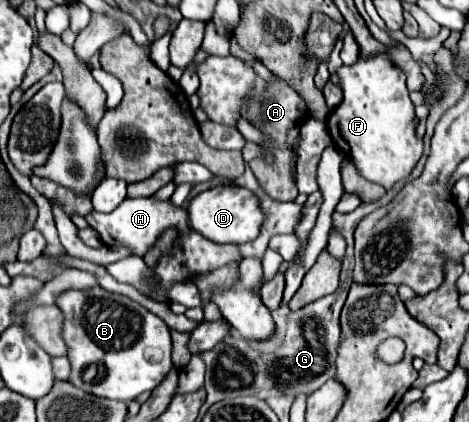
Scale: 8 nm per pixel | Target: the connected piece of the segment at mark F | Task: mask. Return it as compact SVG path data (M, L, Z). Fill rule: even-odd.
M376 54L370 58L358 58L358 62L354 66L340 66L338 72L340 82L342 82L342 92L344 92L344 100L340 102L340 106L336 106L328 118L328 132L334 140L334 144L348 156L354 160L356 168L360 170L360 174L370 180L370 182L378 182L382 184L386 190L394 186L394 182L406 178L412 168L416 166L416 162L422 156L422 140L418 140L414 136L414 104L408 96L408 88L406 88L406 76L402 74L400 68L396 68L390 58L386 58L386 54Z

